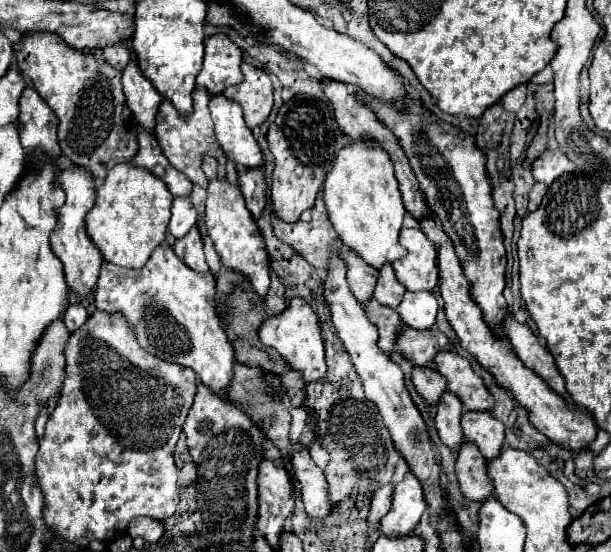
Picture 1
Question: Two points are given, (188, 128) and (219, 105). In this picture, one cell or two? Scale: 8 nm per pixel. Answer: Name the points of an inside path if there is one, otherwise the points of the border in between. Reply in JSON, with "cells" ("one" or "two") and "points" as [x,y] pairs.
{"cells":"two","points":[[209,94],[208,107],[211,113],[212,121],[214,122],[214,133],[216,136],[216,141],[220,144],[221,150],[224,151],[227,159]]}

